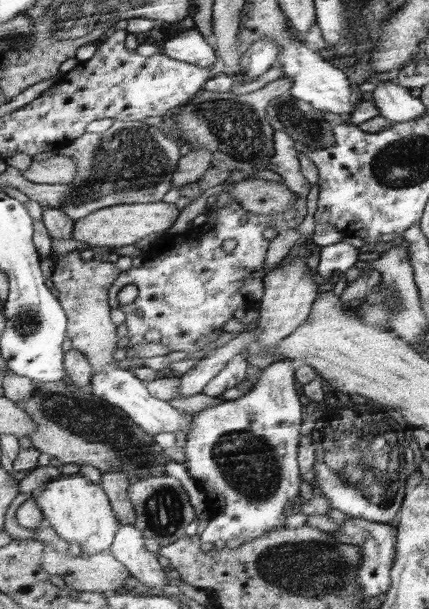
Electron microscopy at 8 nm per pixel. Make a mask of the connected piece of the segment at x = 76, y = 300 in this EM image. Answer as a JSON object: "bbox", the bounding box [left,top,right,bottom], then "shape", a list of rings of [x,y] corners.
{"bbox":[49,250,122,372],"shape":[[[75,250],[58,258],[54,258],[51,251],[49,257],[55,263],[50,281],[58,292],[56,296],[69,318],[67,333],[68,339],[72,341],[72,348],[88,357],[94,372],[111,366],[113,351],[117,349],[117,327],[109,317],[110,288],[122,271],[113,262],[106,262],[99,256],[93,257],[92,260],[83,260],[79,251]]]}

